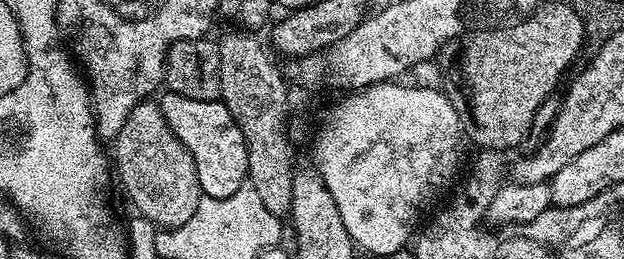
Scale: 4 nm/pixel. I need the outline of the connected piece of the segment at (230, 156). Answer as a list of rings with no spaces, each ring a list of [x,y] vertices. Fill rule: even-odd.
[[[168,92],[162,94],[162,98],[159,98],[161,111],[167,124],[171,124],[171,132],[179,136],[187,152],[191,152],[191,160],[195,160],[195,172],[199,176],[202,195],[207,198],[226,198],[242,189],[249,173],[247,144],[243,140],[243,132],[239,132],[239,124],[235,124],[224,102],[191,100],[187,96]]]

